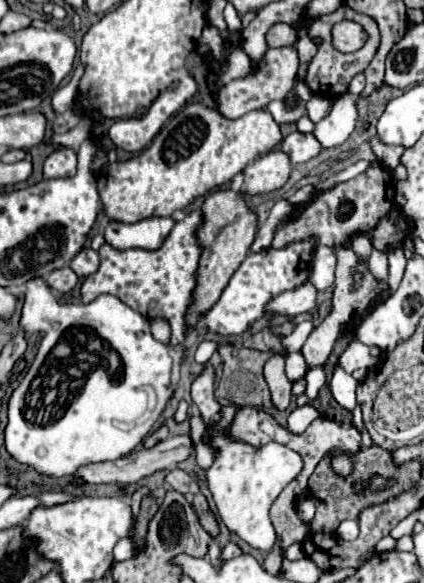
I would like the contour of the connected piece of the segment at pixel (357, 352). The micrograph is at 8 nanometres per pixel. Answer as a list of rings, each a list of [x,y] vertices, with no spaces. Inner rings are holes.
[[[352,340],[338,360],[338,366],[342,366],[348,374],[352,374],[358,368],[370,368],[374,364],[376,364],[376,358],[370,356],[370,348],[358,340]]]

